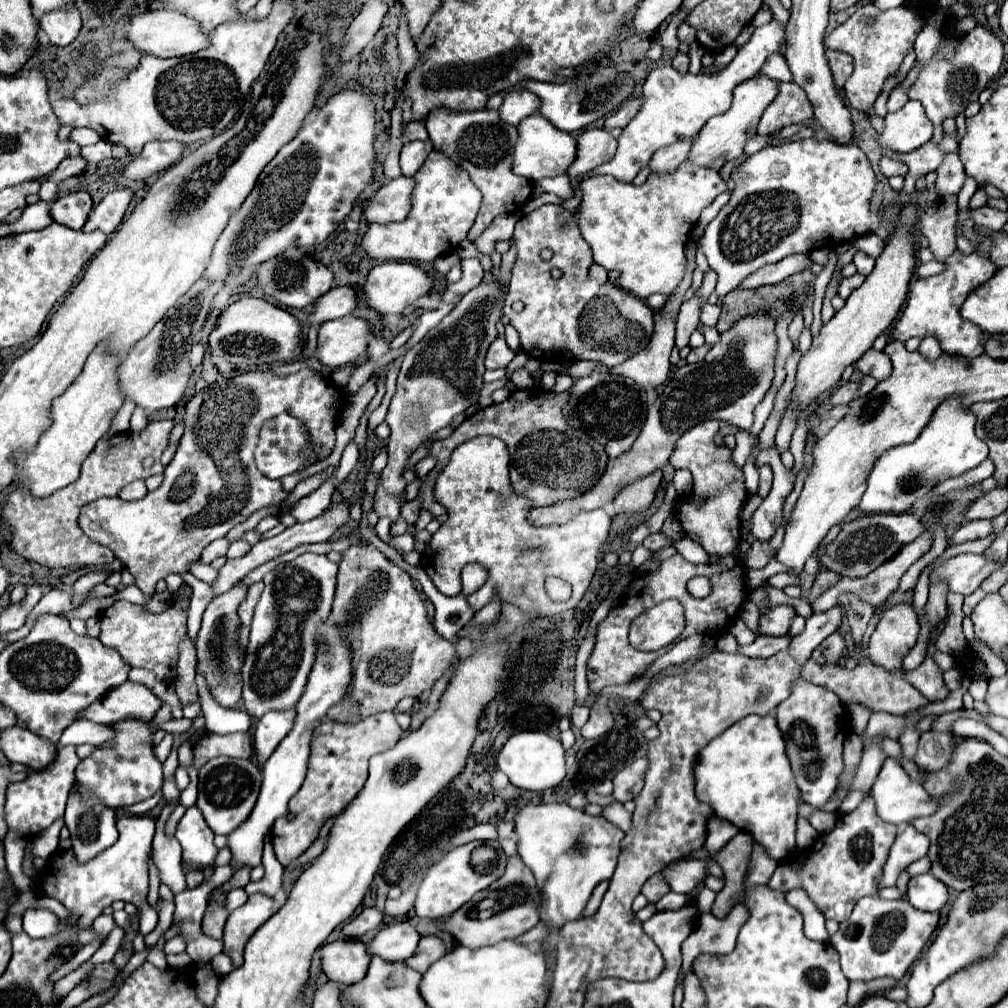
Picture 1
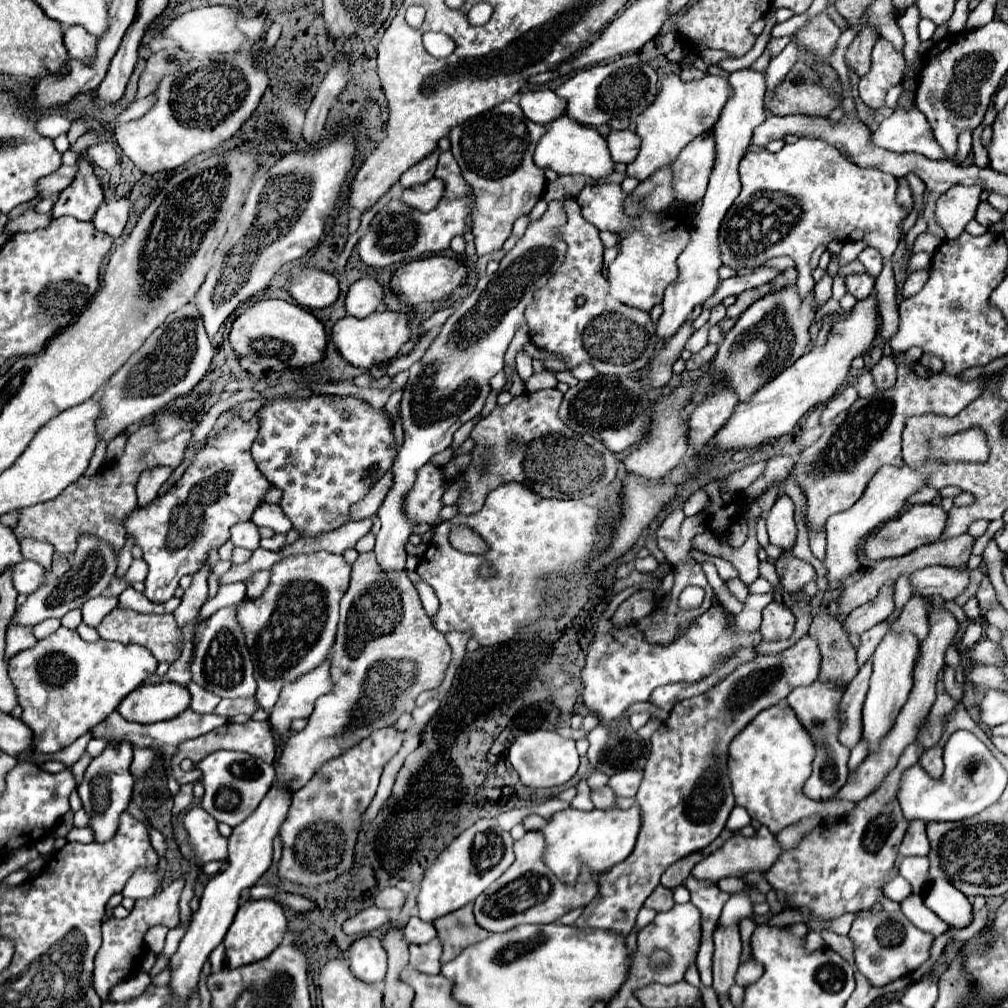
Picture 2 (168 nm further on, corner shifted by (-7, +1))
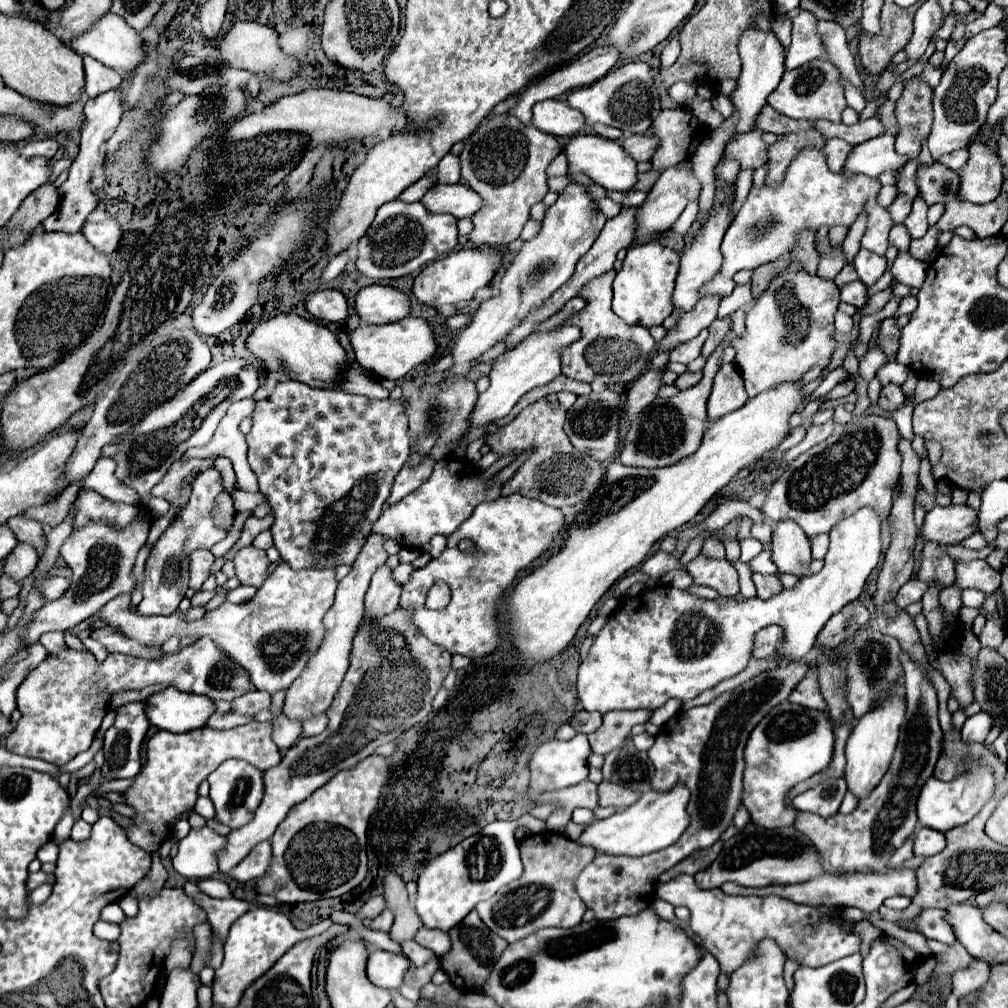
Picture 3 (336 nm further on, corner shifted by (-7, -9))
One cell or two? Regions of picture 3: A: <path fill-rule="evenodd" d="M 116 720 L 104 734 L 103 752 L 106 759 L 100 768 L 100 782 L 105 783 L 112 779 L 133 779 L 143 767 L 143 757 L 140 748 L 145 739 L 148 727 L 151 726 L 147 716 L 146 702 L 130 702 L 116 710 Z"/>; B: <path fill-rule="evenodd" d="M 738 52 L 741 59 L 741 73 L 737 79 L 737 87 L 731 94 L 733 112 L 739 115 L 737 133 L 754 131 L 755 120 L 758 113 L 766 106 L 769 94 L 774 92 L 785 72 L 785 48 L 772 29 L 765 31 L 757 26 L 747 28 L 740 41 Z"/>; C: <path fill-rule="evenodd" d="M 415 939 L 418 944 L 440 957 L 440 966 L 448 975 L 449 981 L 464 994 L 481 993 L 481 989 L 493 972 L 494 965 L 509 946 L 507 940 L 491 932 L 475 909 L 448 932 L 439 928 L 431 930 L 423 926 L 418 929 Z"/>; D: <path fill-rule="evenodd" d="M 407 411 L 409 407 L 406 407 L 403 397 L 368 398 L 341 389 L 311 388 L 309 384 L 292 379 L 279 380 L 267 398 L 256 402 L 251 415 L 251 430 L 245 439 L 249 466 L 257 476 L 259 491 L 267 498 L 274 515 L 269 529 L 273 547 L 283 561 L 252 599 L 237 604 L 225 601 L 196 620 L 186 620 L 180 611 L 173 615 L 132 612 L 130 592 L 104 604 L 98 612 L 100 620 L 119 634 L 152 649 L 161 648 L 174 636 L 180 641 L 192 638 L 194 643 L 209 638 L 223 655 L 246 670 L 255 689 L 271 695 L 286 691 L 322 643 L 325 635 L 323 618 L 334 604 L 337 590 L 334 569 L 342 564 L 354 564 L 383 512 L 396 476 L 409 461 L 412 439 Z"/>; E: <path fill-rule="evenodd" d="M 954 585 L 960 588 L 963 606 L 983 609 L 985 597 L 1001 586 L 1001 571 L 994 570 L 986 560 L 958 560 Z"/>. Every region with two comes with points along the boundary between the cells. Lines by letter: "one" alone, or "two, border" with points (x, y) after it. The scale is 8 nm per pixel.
A: one
B: one
C: two, border (448, 932), (451, 948), (440, 957)
D: two, border (282, 561), (297, 570), (308, 567), (333, 569)
E: two, border (961, 591), (965, 588), (976, 587), (986, 595)

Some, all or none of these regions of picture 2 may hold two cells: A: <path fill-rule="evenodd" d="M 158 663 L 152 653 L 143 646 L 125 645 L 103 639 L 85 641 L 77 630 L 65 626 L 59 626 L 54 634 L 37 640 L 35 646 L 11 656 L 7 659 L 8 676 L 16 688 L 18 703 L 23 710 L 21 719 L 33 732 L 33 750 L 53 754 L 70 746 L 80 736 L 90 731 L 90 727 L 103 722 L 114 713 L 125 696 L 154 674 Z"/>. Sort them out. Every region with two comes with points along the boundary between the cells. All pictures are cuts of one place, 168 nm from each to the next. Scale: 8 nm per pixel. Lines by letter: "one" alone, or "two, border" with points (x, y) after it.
A: one

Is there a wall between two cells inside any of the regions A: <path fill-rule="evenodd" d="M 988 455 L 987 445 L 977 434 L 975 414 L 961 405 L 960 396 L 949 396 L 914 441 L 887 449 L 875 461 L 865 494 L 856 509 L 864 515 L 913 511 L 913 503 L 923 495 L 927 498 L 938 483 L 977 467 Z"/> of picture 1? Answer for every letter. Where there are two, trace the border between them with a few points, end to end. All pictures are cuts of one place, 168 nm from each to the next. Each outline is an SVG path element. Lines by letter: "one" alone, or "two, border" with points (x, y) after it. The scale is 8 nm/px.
A: one

